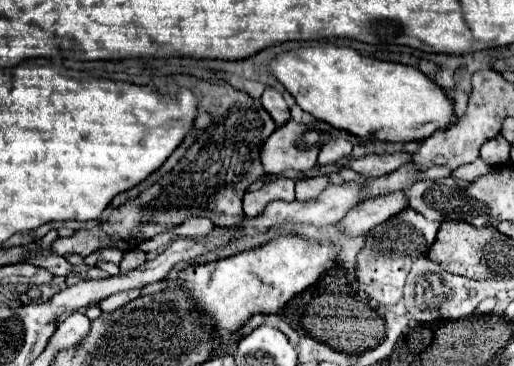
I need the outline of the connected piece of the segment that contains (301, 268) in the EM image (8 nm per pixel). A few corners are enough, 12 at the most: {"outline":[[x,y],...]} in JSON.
{"outline":[[279,236],[181,280],[229,344],[333,266],[335,244]]}

